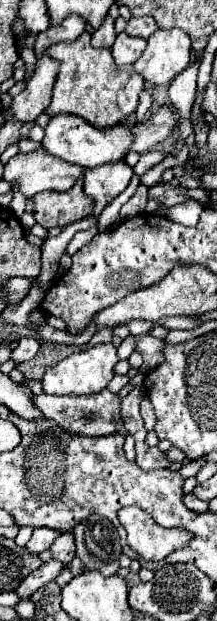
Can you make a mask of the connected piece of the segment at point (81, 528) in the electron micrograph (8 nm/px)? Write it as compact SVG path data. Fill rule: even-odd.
M92 515L76 523L72 533L76 539L76 555L84 561L84 571L94 569L110 577L120 569L120 541L116 527L108 519Z

